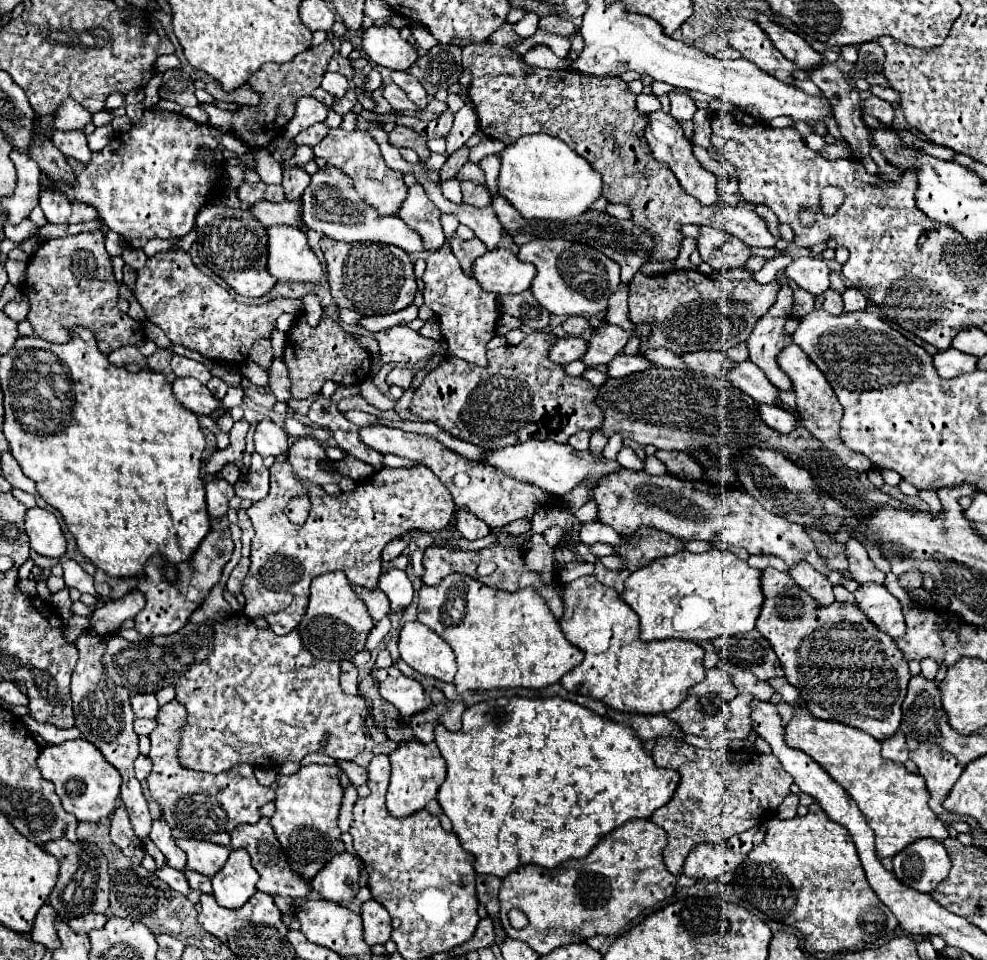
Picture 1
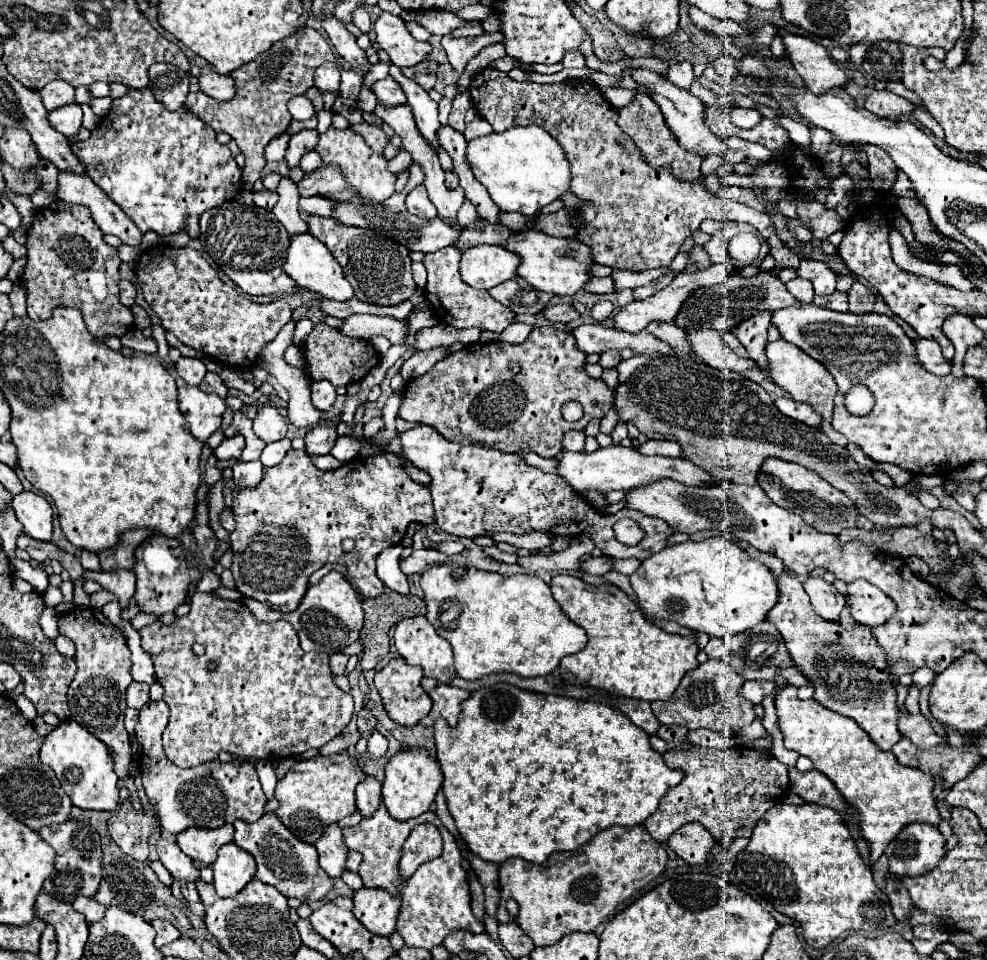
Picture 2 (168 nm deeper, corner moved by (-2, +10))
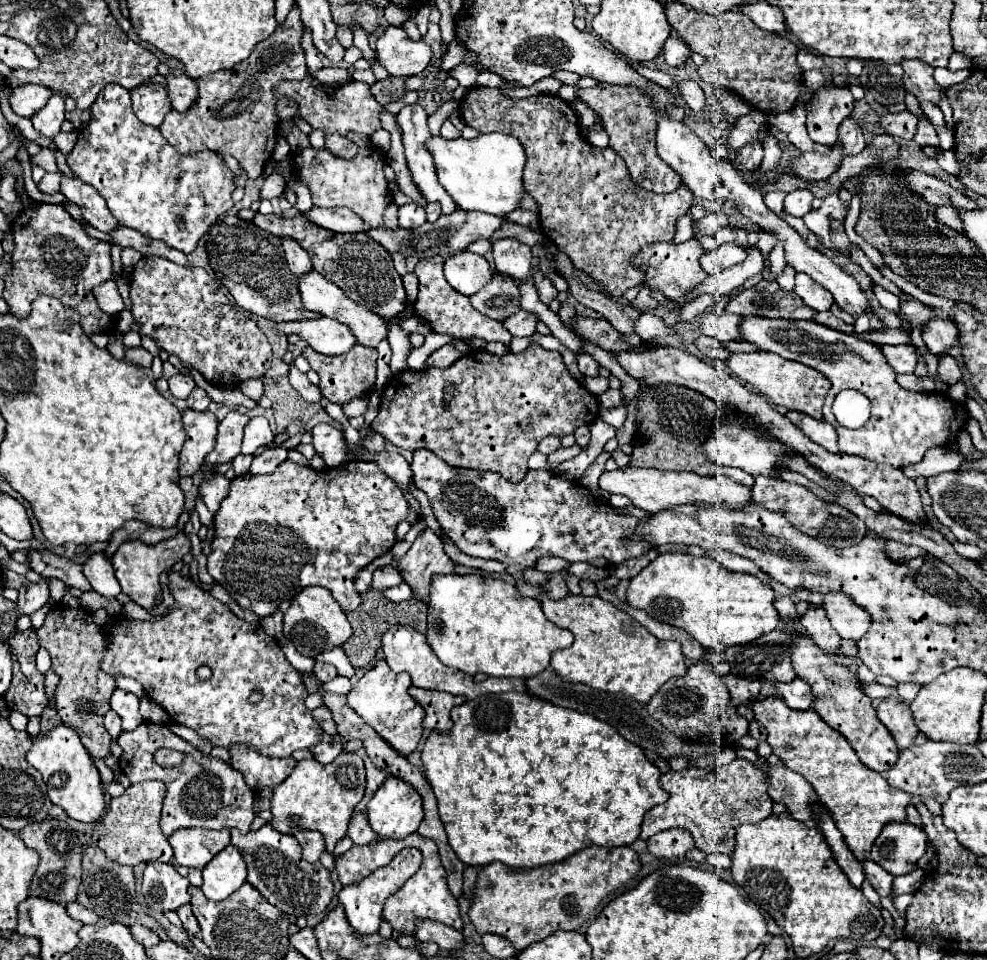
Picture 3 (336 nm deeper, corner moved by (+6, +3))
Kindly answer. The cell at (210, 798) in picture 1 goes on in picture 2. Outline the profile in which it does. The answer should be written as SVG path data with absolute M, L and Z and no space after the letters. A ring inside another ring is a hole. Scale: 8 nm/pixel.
M150 701L140 709L140 719L136 725L136 739L142 745L140 771L146 795L158 815L160 827L168 833L178 835L188 827L216 829L236 819L248 823L258 821L264 813L266 795L258 781L256 767L250 761L212 761L202 763L192 769L180 769L170 763L162 751L162 733L168 725L168 707L164 701Z

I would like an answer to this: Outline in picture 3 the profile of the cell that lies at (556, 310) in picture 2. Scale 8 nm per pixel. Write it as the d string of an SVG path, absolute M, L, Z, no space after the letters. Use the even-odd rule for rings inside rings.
M520 310L518 314L514 314L514 318L506 318L506 322L502 324L512 334L512 338L518 338L518 336L532 336L536 332L536 322L538 320L534 314Z

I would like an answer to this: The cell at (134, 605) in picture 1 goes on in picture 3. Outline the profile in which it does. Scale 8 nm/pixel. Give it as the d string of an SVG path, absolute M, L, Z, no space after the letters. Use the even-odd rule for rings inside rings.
M90 554L90 558L82 564L82 570L98 594L106 598L116 598L120 594L120 584L114 576L110 560L104 554Z

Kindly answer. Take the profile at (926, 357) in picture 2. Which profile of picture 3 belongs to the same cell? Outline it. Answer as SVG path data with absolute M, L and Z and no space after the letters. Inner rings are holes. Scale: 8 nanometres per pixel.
M912 344L904 346L880 346L886 362L898 372L898 374L912 374L916 368L916 352Z

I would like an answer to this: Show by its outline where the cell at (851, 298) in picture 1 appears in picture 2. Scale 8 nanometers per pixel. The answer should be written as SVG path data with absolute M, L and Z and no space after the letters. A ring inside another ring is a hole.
M854 281L852 289L848 291L848 301L850 301L850 311L852 313L870 313L876 303L876 295L860 281Z

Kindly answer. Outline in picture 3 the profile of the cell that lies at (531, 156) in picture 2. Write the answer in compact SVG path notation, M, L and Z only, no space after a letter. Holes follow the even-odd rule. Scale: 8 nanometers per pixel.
M480 134L474 140L456 138L444 140L442 136L432 136L424 146L434 156L434 166L440 186L450 194L460 210L478 210L486 214L506 216L518 208L524 194L524 150L514 136L506 134Z

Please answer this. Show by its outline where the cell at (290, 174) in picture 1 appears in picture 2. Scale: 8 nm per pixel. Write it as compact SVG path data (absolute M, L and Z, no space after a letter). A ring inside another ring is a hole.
M288 175L280 179L280 185L278 185L278 203L274 207L274 215L276 219L288 229L290 235L296 235L296 233L306 233L308 231L308 225L302 221L300 217L300 211L298 211L298 183L292 181Z

